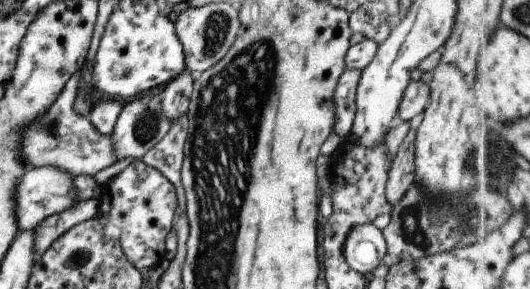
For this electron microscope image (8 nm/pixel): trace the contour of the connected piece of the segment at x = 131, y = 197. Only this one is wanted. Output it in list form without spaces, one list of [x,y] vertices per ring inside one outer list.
[[[133,160],[102,185],[97,200],[97,214],[120,230],[120,245],[126,259],[138,271],[156,267],[164,260],[164,239],[173,226],[176,209],[174,186],[156,169]]]

